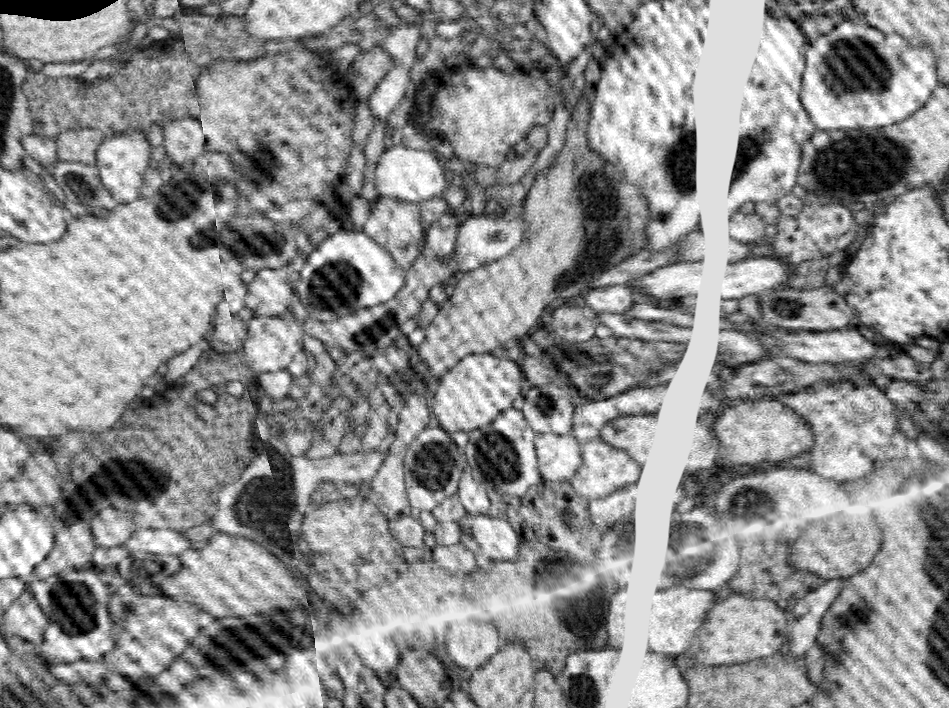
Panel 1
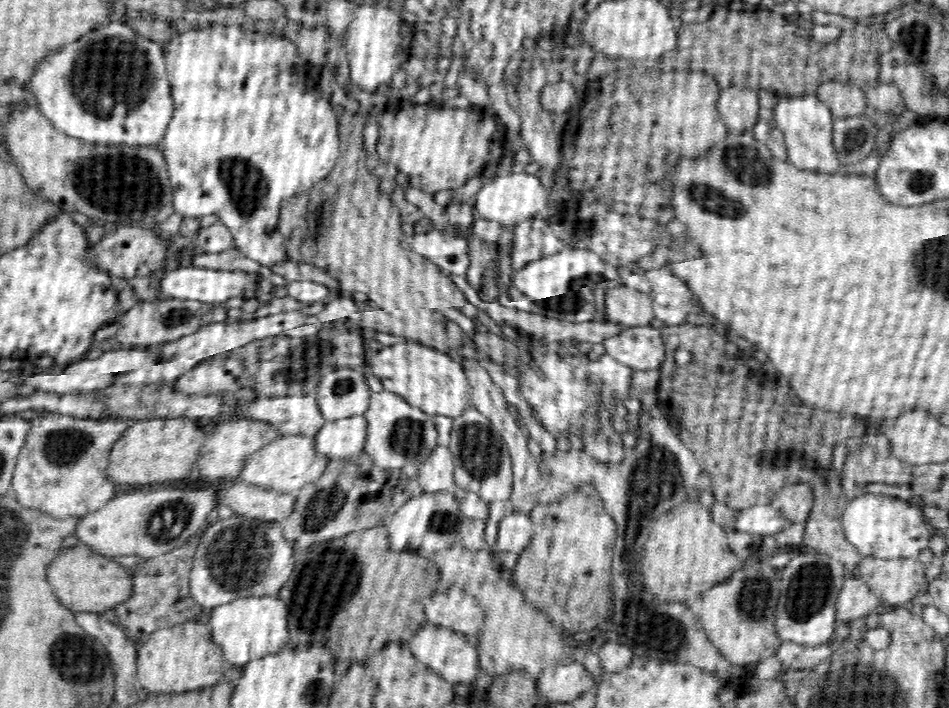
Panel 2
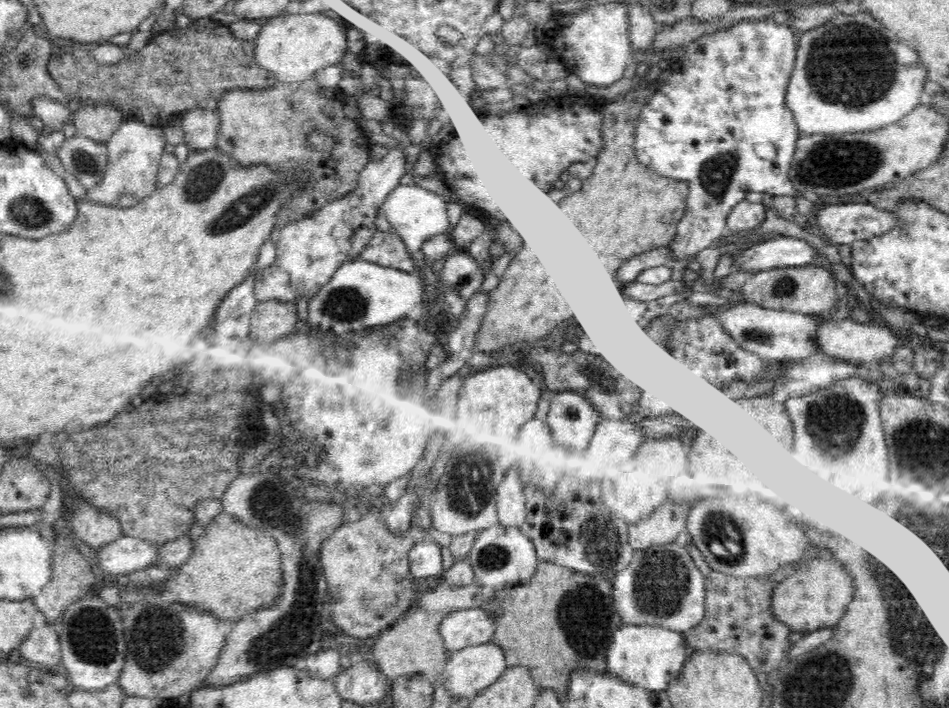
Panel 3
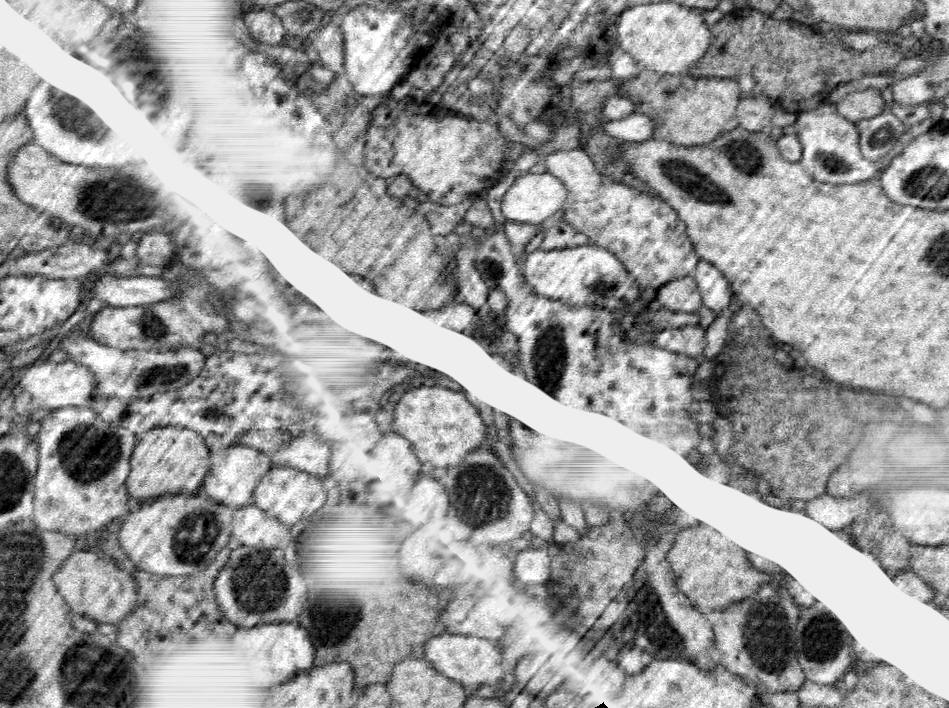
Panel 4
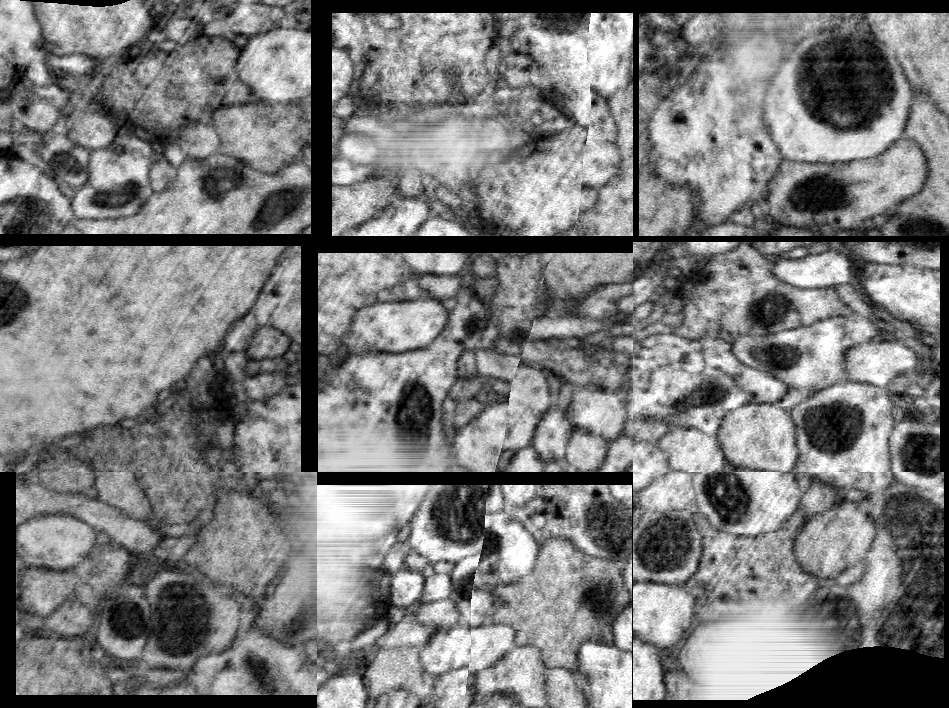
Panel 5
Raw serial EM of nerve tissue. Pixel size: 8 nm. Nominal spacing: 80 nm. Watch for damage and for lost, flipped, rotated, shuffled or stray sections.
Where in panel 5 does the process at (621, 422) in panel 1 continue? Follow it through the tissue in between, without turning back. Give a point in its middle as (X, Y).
(694, 457)

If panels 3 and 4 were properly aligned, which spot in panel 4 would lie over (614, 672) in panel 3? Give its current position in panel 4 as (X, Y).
(301, 670)

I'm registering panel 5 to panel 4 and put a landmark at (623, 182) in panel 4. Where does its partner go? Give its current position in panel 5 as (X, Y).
(356, 227)

